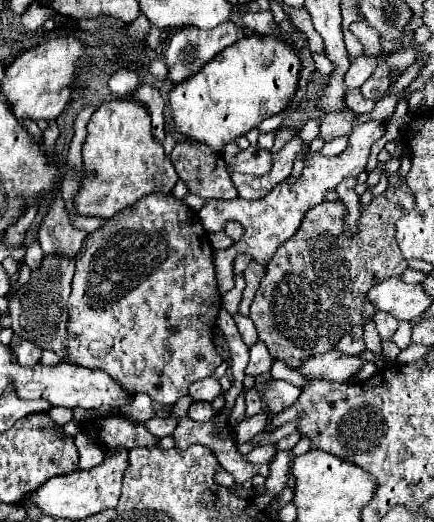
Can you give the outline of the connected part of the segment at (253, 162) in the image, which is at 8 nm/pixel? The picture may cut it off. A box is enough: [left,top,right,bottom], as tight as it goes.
[226,146,272,176]

